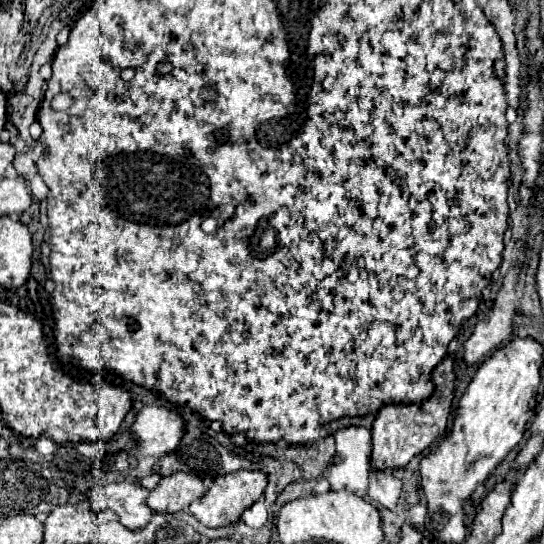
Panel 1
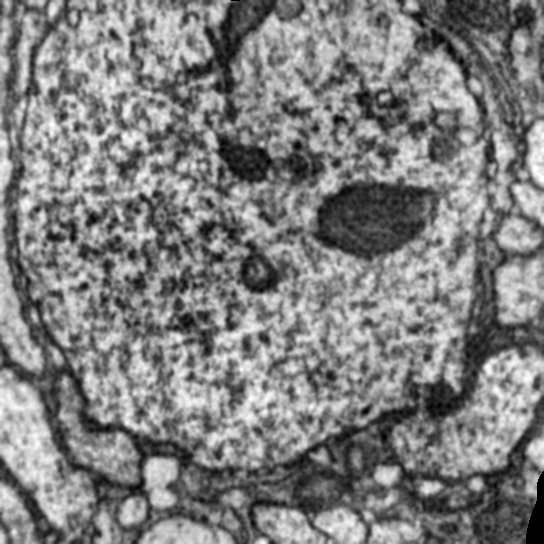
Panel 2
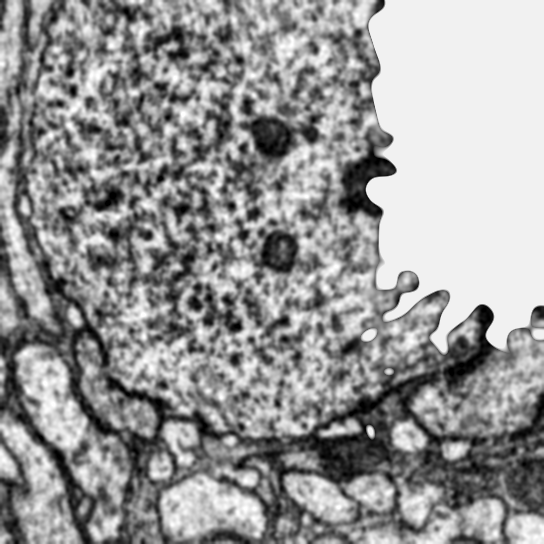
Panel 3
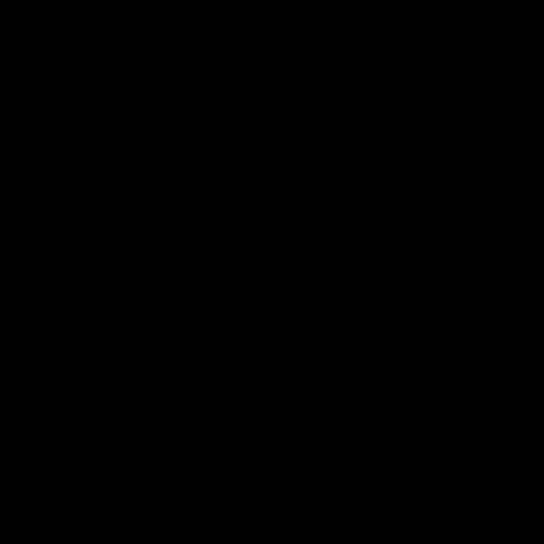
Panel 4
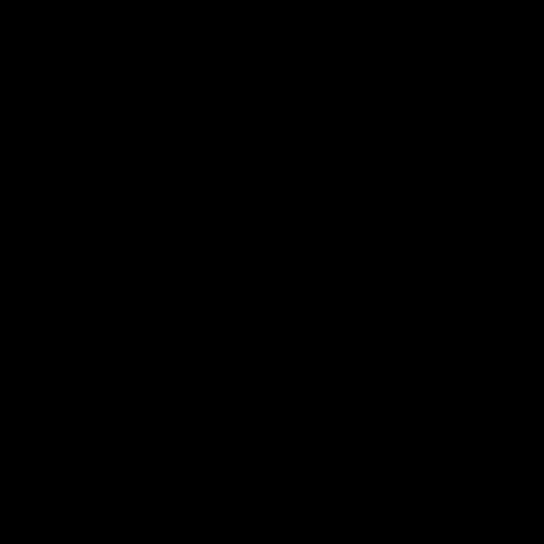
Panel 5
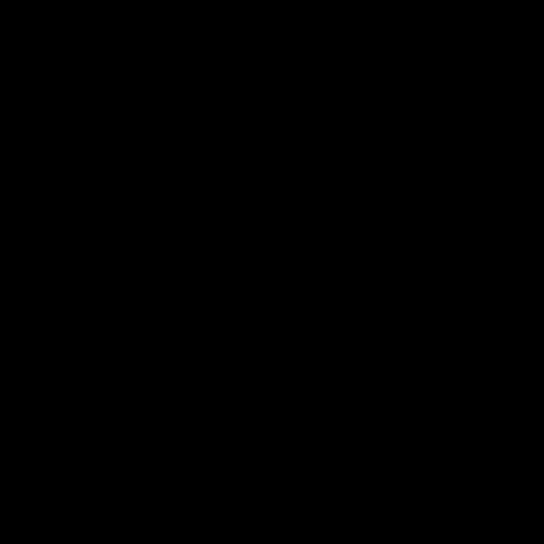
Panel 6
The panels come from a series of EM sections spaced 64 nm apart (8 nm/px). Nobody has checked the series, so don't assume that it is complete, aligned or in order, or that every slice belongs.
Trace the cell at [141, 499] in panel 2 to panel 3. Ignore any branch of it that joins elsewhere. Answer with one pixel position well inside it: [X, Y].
[160, 465]

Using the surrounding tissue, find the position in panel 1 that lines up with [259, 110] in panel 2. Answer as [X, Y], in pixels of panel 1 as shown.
[268, 80]

